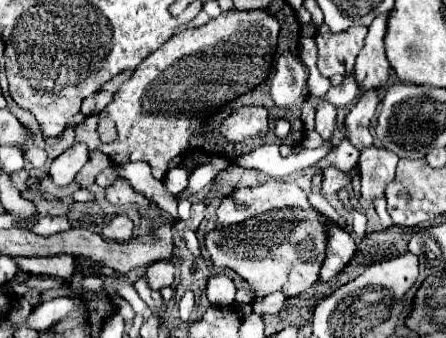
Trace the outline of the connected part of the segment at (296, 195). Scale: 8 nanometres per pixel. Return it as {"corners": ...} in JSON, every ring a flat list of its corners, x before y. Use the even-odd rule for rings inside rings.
{"corners":[[267,180,265,184,259,184,259,186,253,186,253,188,239,188,233,194,225,196,219,210,217,210,215,226,239,224,239,222,245,222,247,218,253,218,257,214,265,214,265,212,281,210,281,208,301,208,301,210,307,210,307,212,321,214,317,208,313,208,309,204,307,194,297,184,287,184,287,182,281,182,281,180]]}

